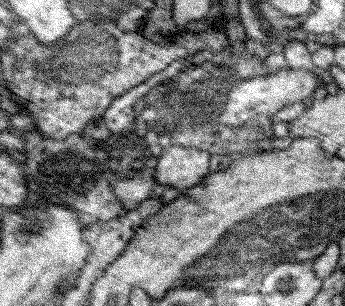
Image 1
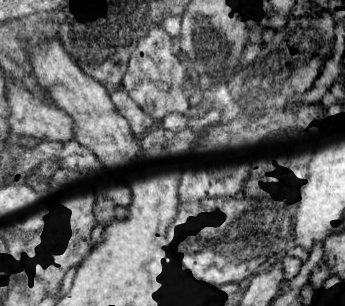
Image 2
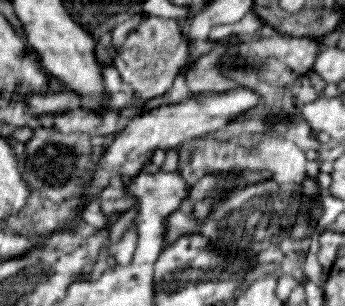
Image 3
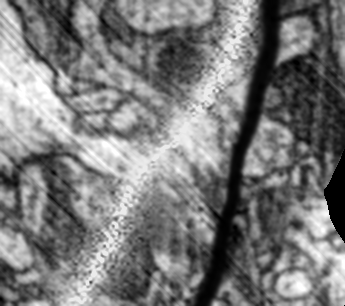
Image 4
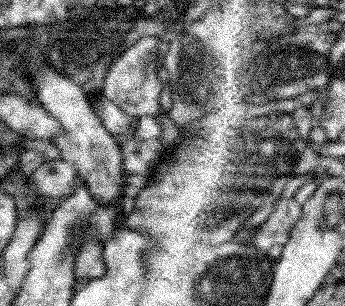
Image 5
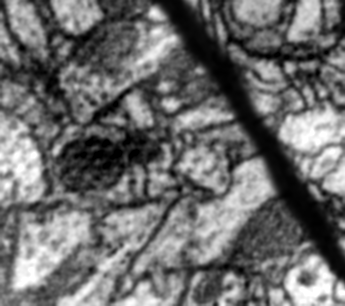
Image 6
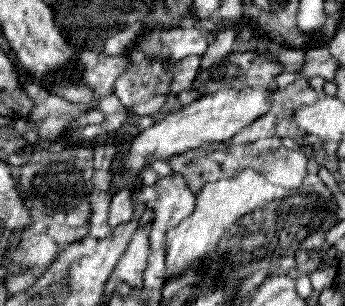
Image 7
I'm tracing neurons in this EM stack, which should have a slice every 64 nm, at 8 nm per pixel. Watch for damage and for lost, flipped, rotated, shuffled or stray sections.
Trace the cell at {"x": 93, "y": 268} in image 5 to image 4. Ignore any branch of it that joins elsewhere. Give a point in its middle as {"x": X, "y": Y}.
{"x": 133, "y": 114}

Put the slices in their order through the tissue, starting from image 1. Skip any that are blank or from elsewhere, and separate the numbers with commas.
1, 6, 7, 3, 4, 2, 5

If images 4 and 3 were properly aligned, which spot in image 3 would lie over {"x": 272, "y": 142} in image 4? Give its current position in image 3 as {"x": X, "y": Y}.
{"x": 150, "y": 33}

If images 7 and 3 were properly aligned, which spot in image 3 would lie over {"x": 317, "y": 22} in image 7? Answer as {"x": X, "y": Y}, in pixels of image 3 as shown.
{"x": 324, "y": 18}

